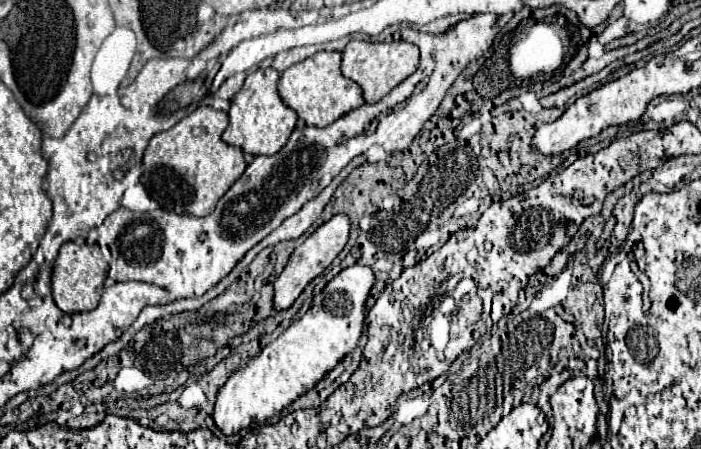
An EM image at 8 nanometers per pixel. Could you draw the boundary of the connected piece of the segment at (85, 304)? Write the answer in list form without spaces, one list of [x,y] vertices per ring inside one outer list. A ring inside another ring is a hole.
[[[78,242],[62,244],[60,254],[54,262],[54,272],[52,272],[52,294],[54,294],[56,306],[66,314],[94,310],[102,296],[106,274],[108,274],[108,262],[104,260],[98,244],[92,244],[92,246],[78,244]]]

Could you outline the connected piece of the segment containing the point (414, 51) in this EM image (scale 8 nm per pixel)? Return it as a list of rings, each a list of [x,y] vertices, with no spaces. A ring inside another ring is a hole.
[[[350,40],[342,52],[342,74],[354,80],[364,94],[366,104],[374,104],[382,100],[390,90],[394,90],[400,82],[404,82],[418,68],[418,48],[408,42],[362,42]]]

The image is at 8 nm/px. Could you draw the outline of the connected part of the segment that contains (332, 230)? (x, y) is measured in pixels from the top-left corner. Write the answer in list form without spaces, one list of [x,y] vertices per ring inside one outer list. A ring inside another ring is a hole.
[[[336,214],[332,216],[328,222],[324,222],[316,232],[312,232],[290,256],[284,272],[278,276],[278,280],[274,282],[274,308],[276,310],[286,310],[294,304],[294,300],[302,294],[302,290],[318,276],[322,274],[332,260],[344,250],[346,242],[348,242],[348,234],[350,234],[350,220],[346,214]]]

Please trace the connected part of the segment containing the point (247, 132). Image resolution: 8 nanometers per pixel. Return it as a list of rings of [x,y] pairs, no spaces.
[[[274,68],[256,70],[246,76],[242,90],[230,100],[230,110],[228,110],[230,124],[222,134],[222,140],[226,144],[236,146],[244,154],[252,154],[252,156],[260,156],[260,154],[272,156],[284,148],[284,144],[288,142],[294,130],[298,116],[292,108],[282,104],[276,90],[278,80],[280,80],[280,74]]]

